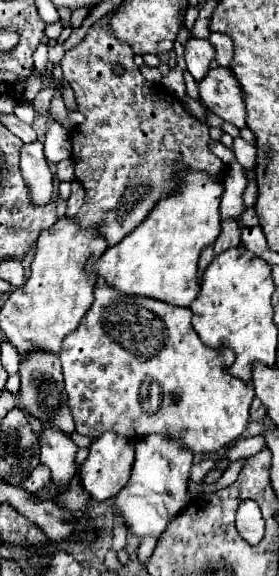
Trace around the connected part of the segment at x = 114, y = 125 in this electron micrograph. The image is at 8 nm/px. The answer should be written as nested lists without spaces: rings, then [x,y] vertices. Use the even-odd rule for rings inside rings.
[[[94,24],[88,28],[82,44],[66,52],[62,60],[62,70],[64,78],[74,90],[78,112],[82,112],[86,118],[72,132],[72,158],[76,162],[76,180],[86,190],[84,206],[76,214],[76,220],[84,230],[96,226],[110,246],[118,244],[148,216],[148,212],[162,196],[168,196],[174,190],[176,164],[190,166],[194,170],[206,170],[218,180],[224,176],[224,162],[208,150],[208,124],[190,116],[184,110],[182,102],[178,102],[176,96],[170,96],[172,92],[168,88],[148,82],[140,74],[140,68],[134,64],[132,48],[126,42],[114,38],[106,24]],[[116,66],[120,66],[124,74],[114,74]]]

